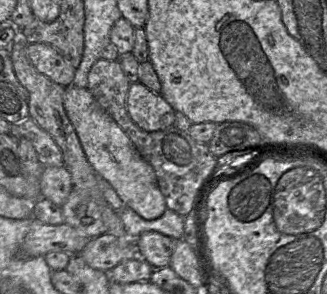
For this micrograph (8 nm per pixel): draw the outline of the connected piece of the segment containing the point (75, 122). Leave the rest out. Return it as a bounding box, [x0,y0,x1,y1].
[64,87,167,220]

